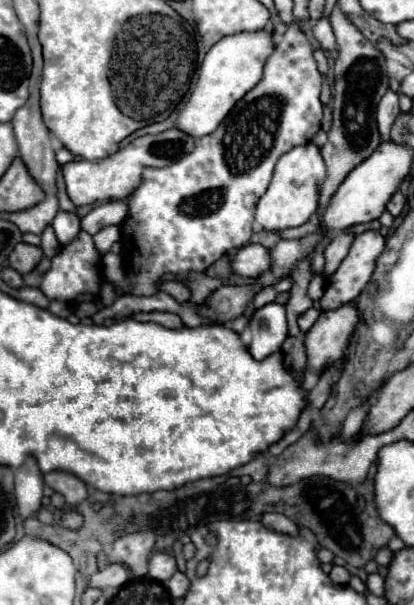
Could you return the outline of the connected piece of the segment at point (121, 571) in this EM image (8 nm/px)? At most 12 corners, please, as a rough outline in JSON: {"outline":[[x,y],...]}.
{"outline":[[106,565],[90,575],[96,589],[120,589],[128,579],[124,565]]}

